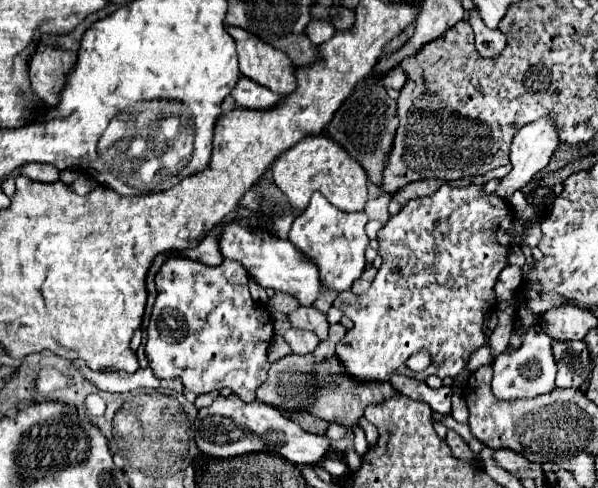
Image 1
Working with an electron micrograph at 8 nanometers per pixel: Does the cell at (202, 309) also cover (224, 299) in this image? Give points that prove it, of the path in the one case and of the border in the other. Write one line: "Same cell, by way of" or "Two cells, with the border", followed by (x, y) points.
Same cell, by way of (211, 295)

